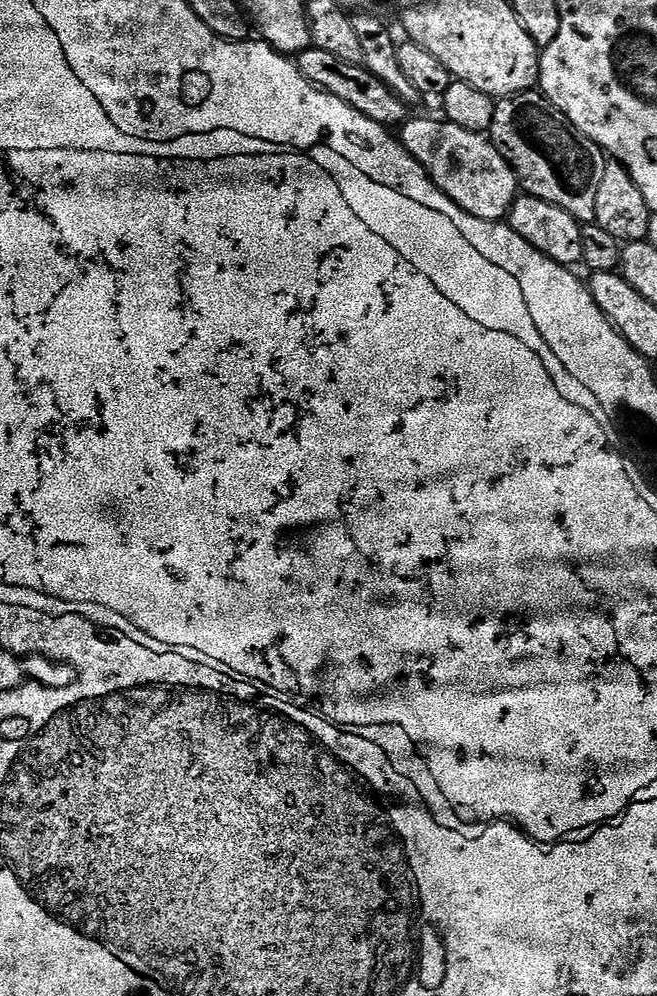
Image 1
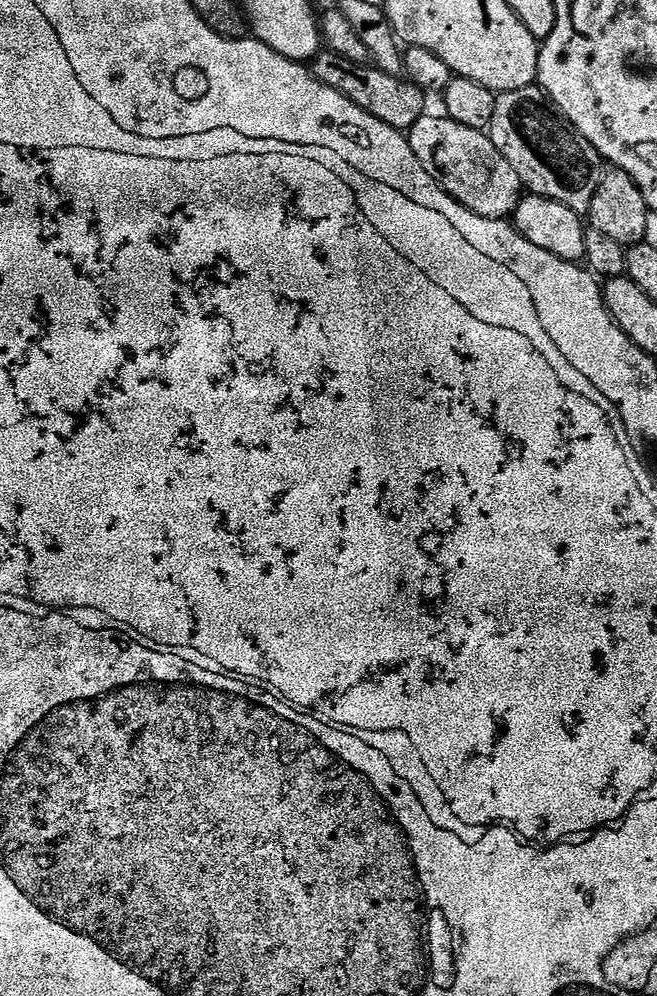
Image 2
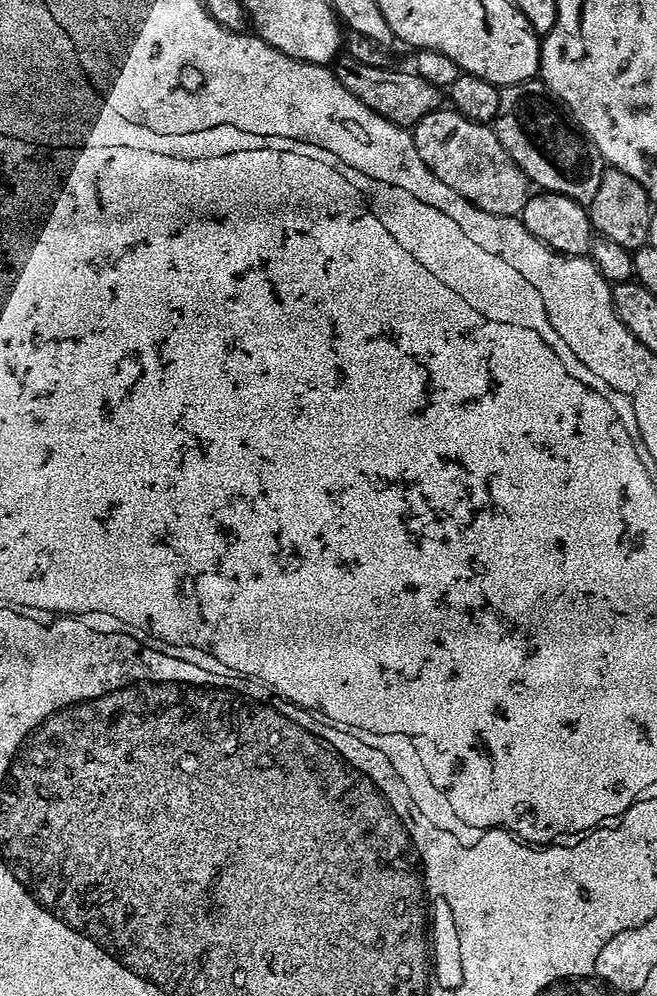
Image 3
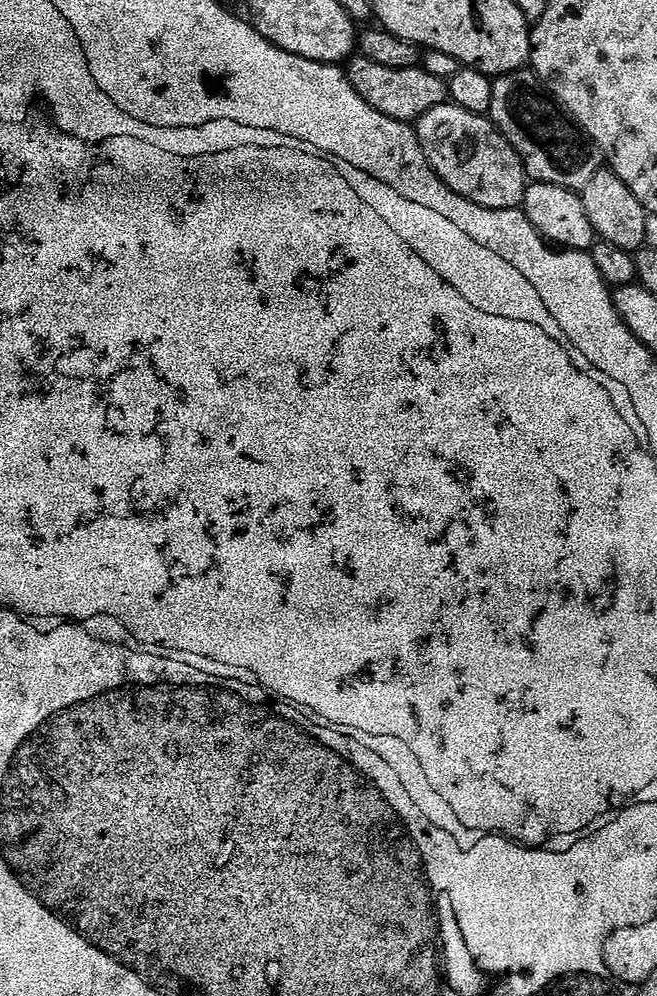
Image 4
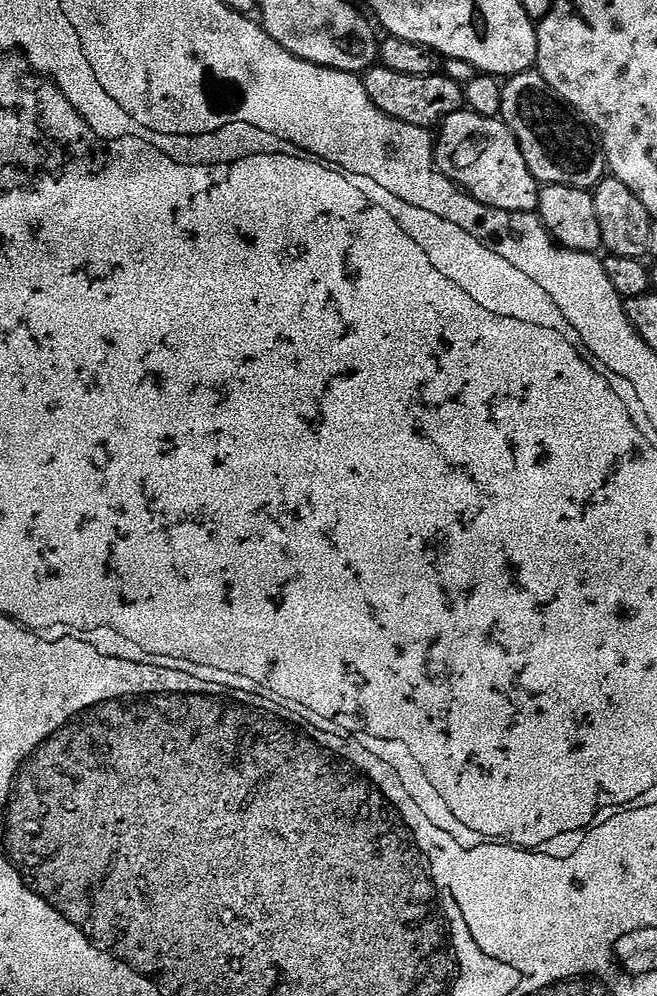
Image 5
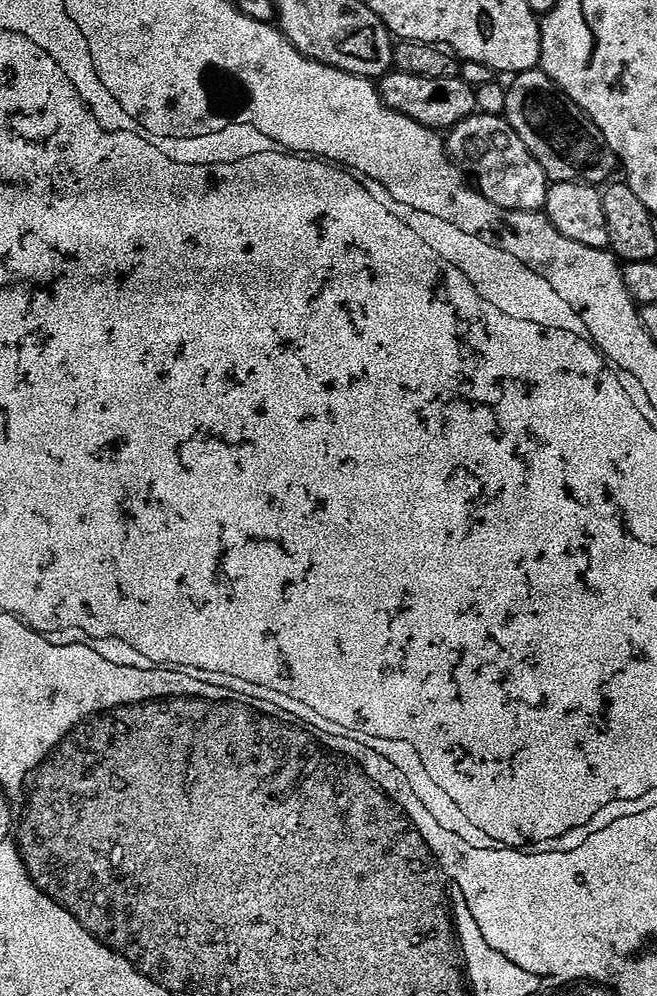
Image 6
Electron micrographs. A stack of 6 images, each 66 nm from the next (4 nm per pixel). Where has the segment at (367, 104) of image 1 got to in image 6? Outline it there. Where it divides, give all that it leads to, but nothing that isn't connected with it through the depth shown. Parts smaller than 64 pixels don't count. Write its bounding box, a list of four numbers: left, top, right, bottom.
[378,70,477,130]

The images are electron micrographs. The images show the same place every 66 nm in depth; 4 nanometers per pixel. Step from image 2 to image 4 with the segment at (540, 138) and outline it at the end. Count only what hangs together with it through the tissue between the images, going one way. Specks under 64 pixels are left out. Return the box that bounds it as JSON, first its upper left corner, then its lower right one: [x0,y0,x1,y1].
[490,74,606,193]

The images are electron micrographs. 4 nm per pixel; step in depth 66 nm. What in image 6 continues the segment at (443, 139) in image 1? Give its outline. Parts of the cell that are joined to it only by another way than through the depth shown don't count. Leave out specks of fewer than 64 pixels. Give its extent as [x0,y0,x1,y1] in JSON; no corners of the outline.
[446,114,550,212]

